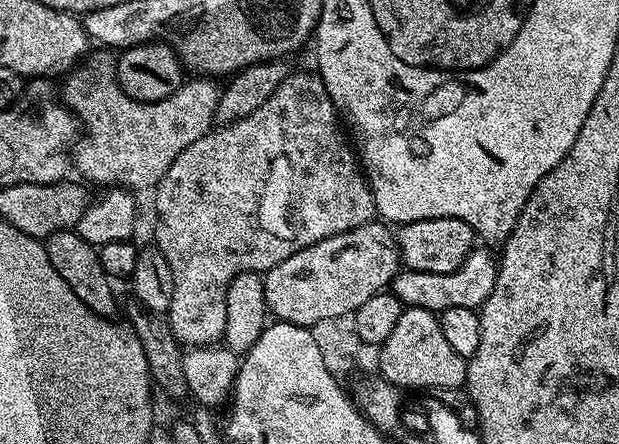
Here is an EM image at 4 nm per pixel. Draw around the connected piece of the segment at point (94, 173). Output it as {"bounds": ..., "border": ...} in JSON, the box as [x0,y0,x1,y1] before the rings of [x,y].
{"bounds":[62,51,221,191],"border":[[[108,51],[89,52],[80,64],[67,74],[62,81],[62,100],[73,113],[77,122],[82,126],[82,139],[77,140],[71,154],[74,169],[85,177],[85,182],[93,181],[99,187],[123,187],[129,191],[151,190],[170,171],[170,163],[190,147],[202,135],[213,128],[216,121],[216,108],[220,98],[221,86],[215,80],[200,75],[195,79],[185,80],[184,84],[166,99],[157,101],[135,101],[120,85],[116,78],[117,58]]]}

